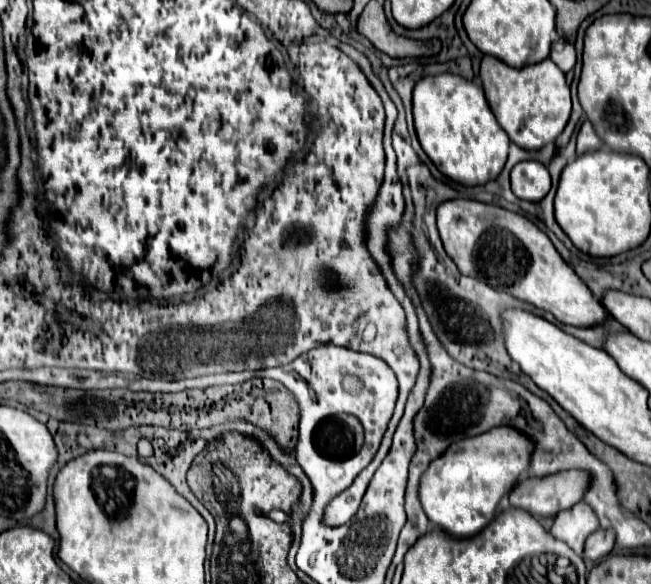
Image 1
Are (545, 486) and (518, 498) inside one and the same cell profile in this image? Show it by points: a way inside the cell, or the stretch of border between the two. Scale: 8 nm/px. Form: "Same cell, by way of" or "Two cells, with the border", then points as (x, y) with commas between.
Same cell, by way of (530, 485)

